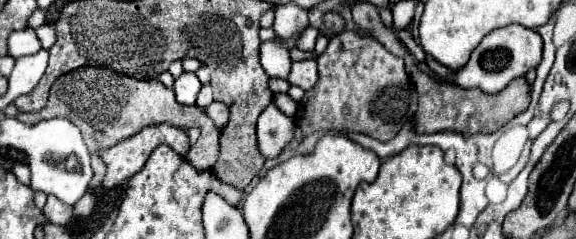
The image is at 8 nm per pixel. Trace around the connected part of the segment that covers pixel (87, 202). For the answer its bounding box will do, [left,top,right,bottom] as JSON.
[73,191,99,219]

